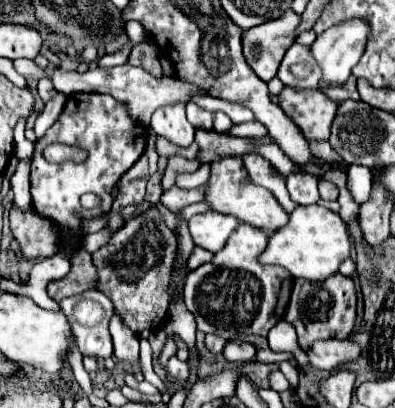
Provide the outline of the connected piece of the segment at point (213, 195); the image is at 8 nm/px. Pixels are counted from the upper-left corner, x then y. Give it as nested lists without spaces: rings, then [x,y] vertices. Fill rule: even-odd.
[[[237,155],[235,157],[223,157],[223,159],[211,163],[211,173],[209,173],[207,191],[205,191],[203,201],[209,203],[211,211],[233,215],[241,223],[249,223],[257,229],[263,229],[267,235],[271,235],[273,231],[277,231],[277,227],[283,227],[289,221],[287,213],[283,211],[279,201],[273,197],[273,193],[267,191],[265,187],[257,187],[249,181],[243,159]]]

